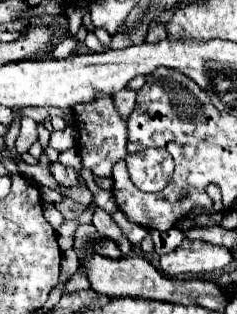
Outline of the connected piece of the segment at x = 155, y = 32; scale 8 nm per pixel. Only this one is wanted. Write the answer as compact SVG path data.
M154 24L148 28L148 36L146 36L146 42L148 44L156 44L158 40L166 38L166 30L164 30L164 24Z

